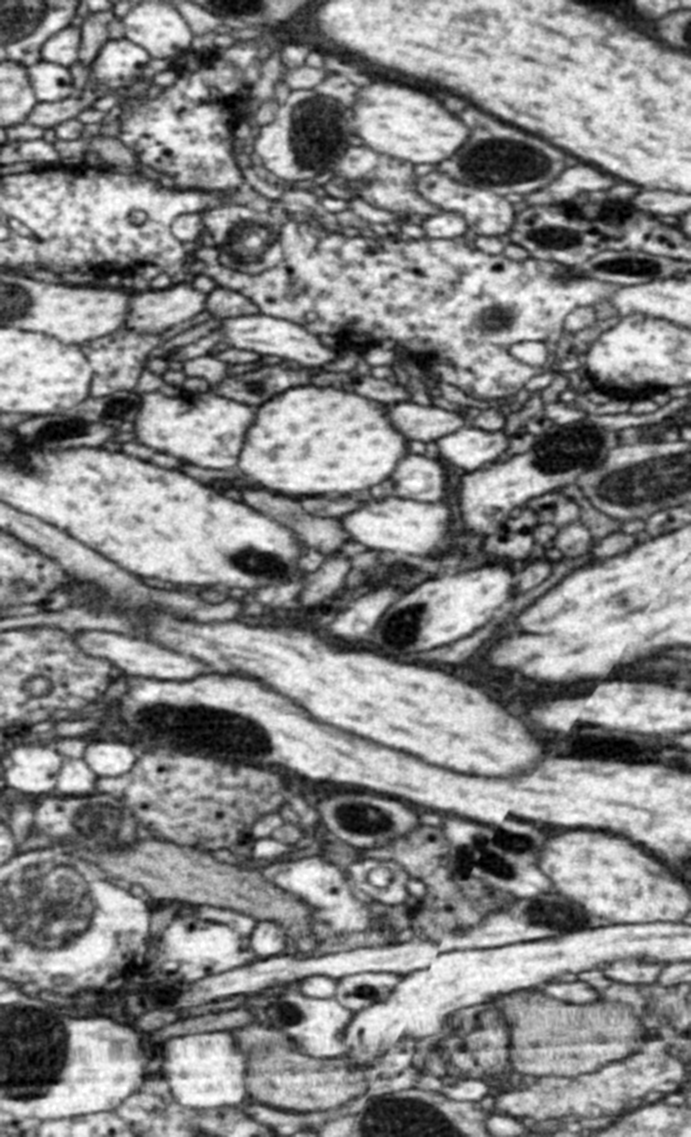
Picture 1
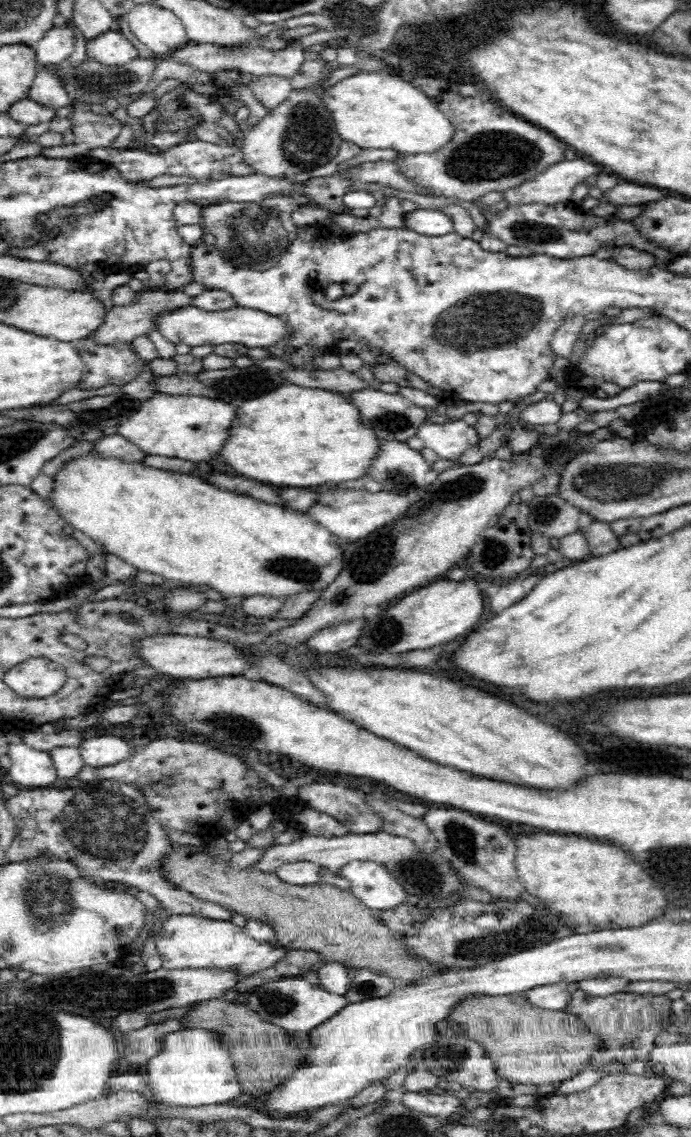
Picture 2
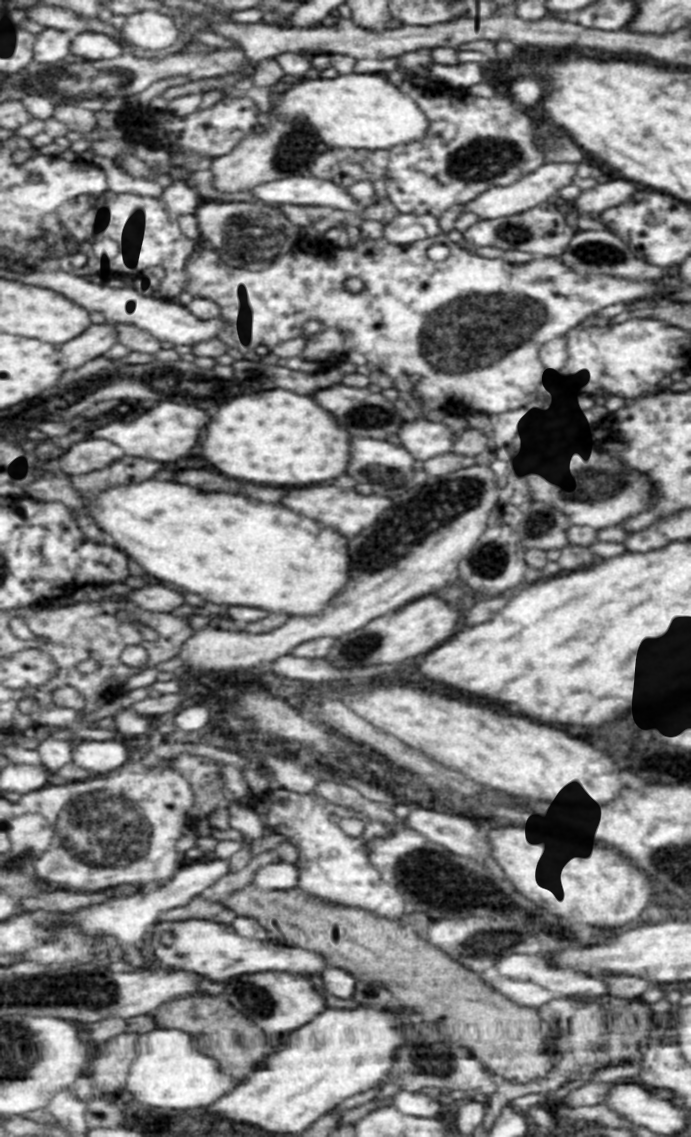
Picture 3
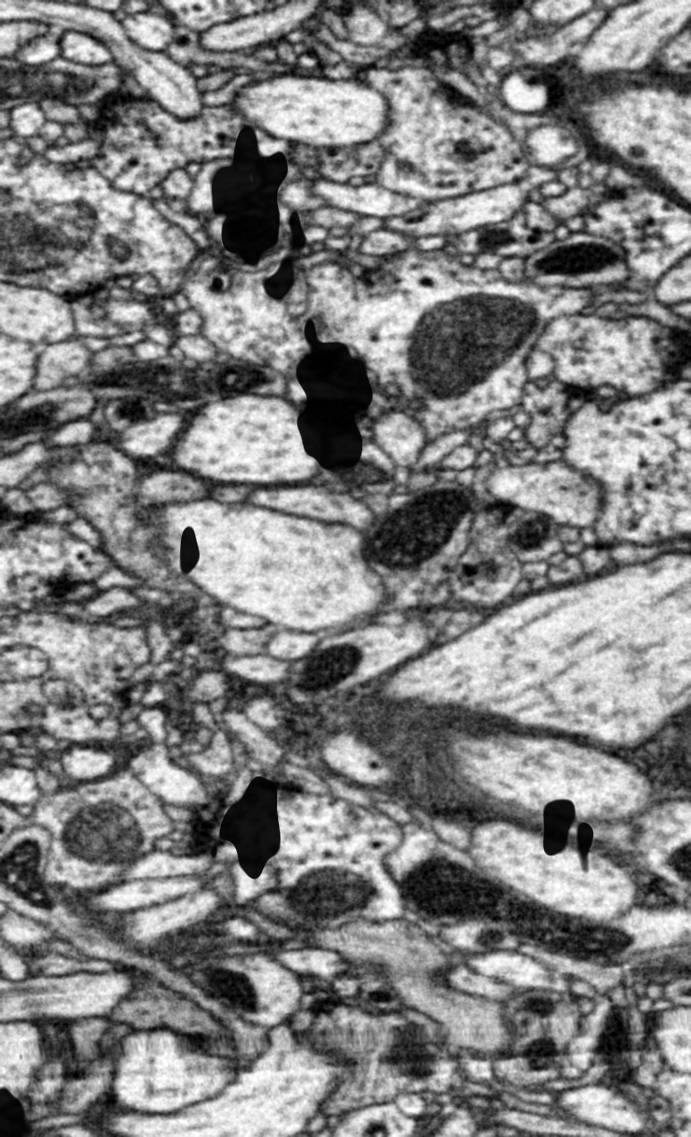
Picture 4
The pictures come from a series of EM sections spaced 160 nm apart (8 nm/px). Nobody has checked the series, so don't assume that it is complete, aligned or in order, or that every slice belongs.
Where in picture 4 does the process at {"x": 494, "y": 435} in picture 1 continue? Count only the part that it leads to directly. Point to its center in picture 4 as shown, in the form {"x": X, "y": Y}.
{"x": 400, "y": 437}

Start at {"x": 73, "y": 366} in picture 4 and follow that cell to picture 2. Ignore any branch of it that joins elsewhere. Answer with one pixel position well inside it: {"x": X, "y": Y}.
{"x": 123, "y": 324}

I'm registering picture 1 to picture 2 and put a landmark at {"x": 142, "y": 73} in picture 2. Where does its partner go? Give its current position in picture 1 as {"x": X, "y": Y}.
{"x": 138, "y": 80}

